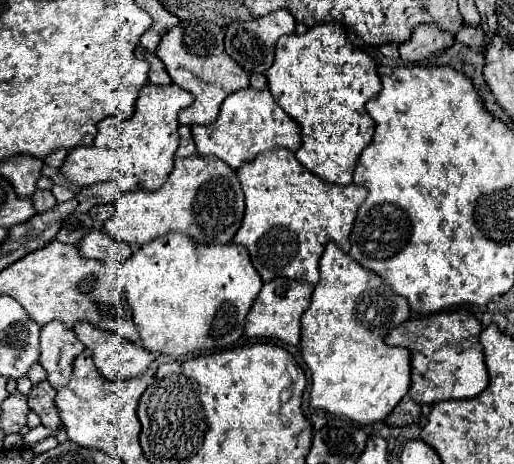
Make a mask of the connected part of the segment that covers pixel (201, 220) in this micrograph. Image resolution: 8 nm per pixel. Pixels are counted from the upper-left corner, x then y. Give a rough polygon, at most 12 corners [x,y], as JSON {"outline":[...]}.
{"outline":[[176,158],[156,192],[124,192],[104,232],[144,246],[180,232],[228,244],[242,224],[236,172]]}

